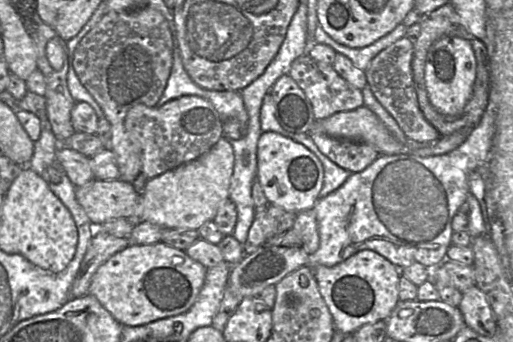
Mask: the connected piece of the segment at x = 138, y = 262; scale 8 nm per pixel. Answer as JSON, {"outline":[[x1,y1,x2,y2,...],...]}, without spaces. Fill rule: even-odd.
{"outline":[[163,242,129,245,98,268,91,280,88,294,93,295,122,326,141,326,186,312,194,304,204,284,206,273,207,268,190,258,186,251]]}

